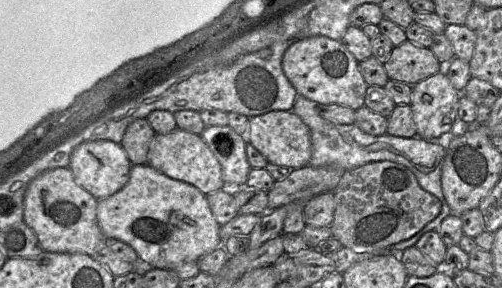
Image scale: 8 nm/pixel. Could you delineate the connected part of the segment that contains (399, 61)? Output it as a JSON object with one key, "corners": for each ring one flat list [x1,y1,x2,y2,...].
{"corners":[[408,39,394,46,383,64,391,80,401,81,410,86,444,70,444,66,430,50]]}

